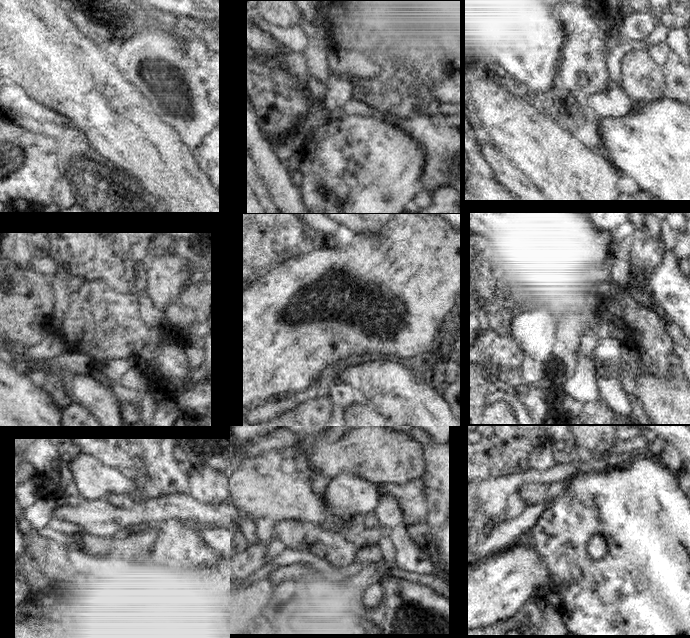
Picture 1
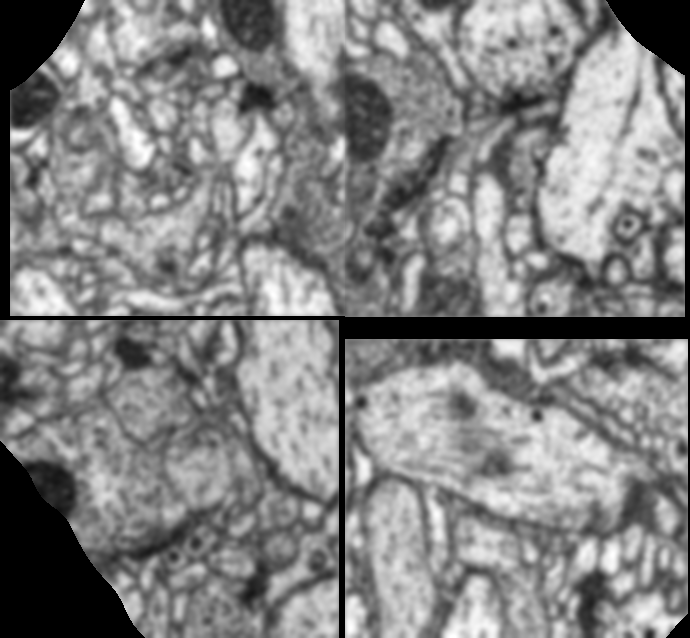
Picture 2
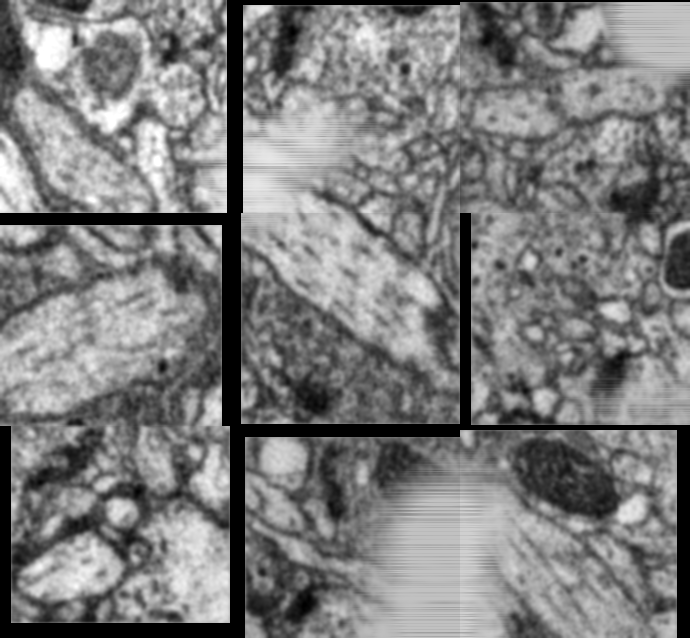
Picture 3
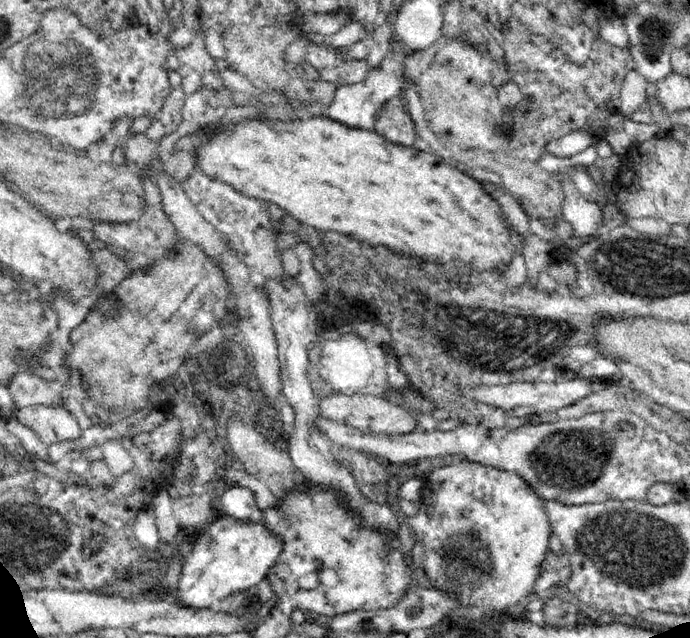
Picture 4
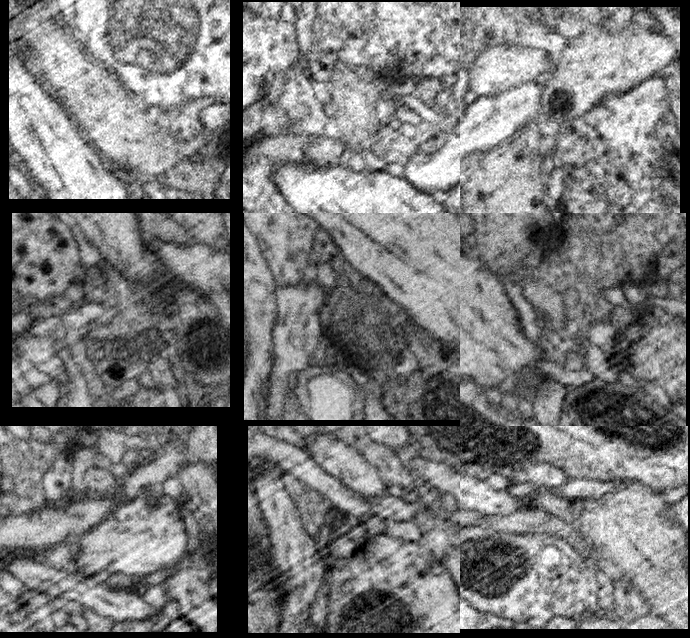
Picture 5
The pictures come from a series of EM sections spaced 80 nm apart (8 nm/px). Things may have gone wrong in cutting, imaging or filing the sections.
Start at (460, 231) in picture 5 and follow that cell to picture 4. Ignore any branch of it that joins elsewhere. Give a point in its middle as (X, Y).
(395, 122)

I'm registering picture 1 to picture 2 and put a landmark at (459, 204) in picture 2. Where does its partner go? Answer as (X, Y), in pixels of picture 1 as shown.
(281, 21)

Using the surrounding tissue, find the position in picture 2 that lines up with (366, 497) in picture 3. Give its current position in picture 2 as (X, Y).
(408, 141)

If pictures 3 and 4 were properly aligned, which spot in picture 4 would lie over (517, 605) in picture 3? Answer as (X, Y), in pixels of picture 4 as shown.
(652, 403)

